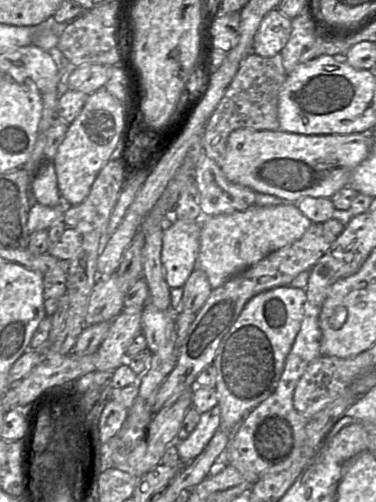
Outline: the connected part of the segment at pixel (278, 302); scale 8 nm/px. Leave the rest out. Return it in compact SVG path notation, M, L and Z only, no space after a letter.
M289 286L275 287L252 297L239 317L221 340L212 365L216 370L216 391L220 407L220 429L231 431L276 389L286 358L300 330L306 301L306 291Z

